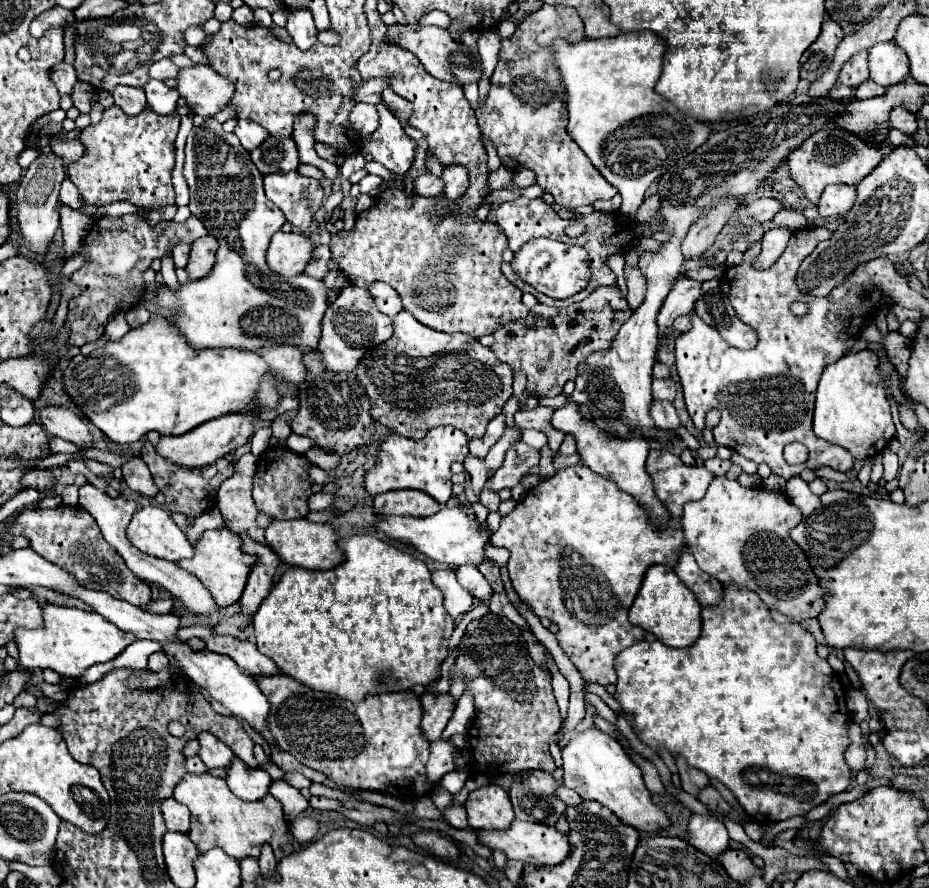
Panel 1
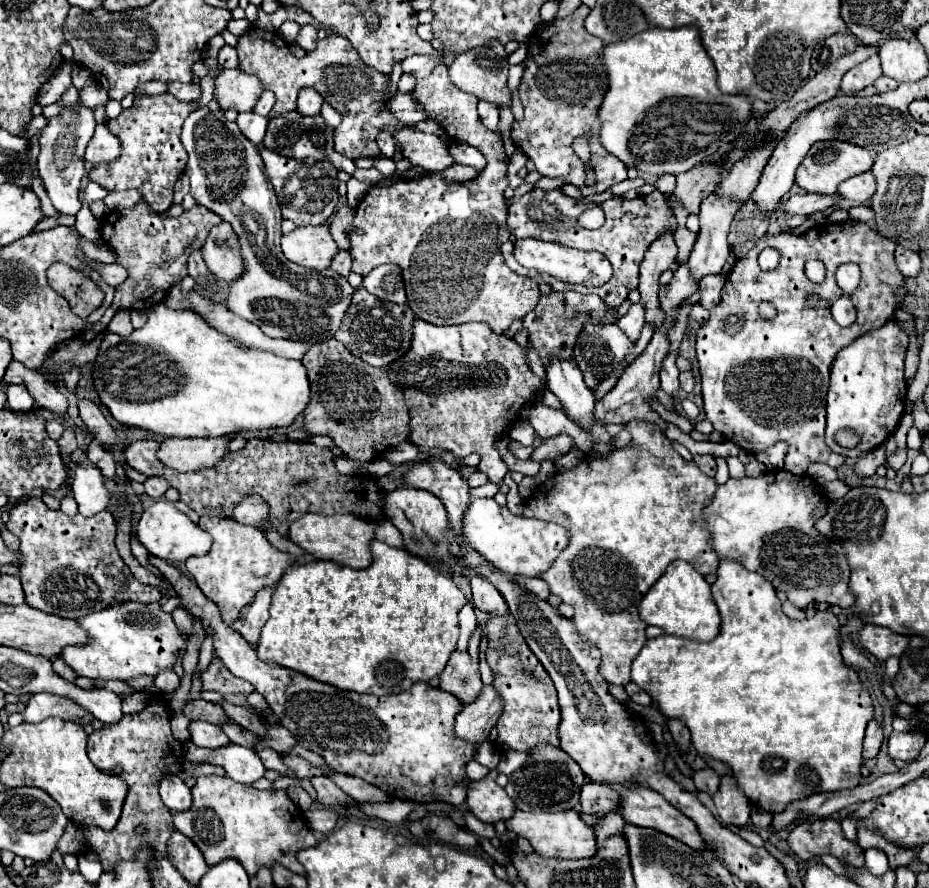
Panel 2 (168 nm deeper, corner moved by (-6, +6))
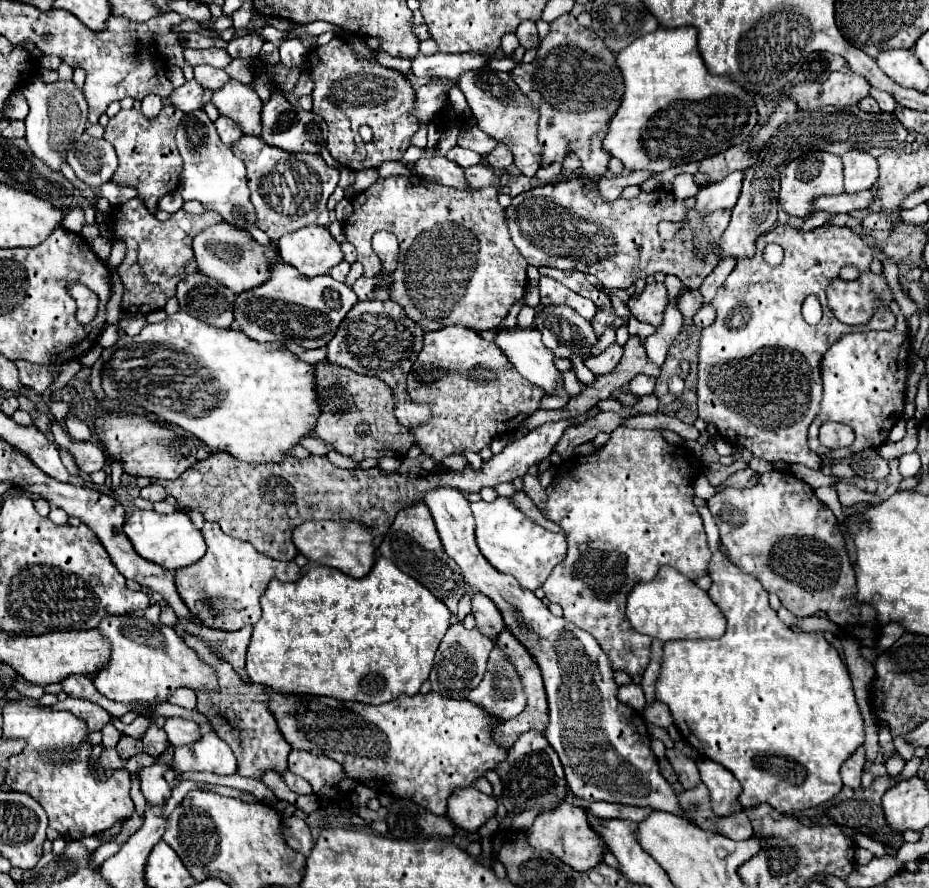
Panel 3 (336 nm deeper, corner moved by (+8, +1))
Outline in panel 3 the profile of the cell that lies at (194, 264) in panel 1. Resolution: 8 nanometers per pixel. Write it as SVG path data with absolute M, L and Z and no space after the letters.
M218 223L208 227L206 231L198 233L194 237L194 255L196 255L196 263L198 263L198 271L216 279L218 283L226 285L228 289L232 289L234 293L242 293L246 289L258 287L258 283L262 285L268 277L268 267L274 259L278 257L276 245L274 247L262 247L258 243L254 243L254 239L250 237L250 233L236 229L228 223Z

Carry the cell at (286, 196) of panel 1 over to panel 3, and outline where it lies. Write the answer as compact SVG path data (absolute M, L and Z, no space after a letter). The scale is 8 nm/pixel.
M242 137L234 147L234 155L240 157L248 169L250 201L258 213L258 227L272 239L296 231L306 225L328 225L326 201L338 185L338 171L328 167L320 155L310 153L286 153L278 147L262 143L258 137Z

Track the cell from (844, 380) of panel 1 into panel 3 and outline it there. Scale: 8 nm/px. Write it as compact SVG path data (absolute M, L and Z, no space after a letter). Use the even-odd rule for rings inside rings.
M902 313L896 319L894 329L890 331L868 331L868 333L850 333L844 335L840 341L836 341L824 355L822 359L822 385L824 385L824 393L822 393L822 401L820 401L820 411L816 415L816 419L810 425L810 433L808 433L808 445L814 453L818 455L826 455L832 459L844 459L848 455L854 455L858 451L864 451L866 447L880 447L886 439L890 429L894 427L894 423L900 419L902 415L902 407L904 407L904 391L906 391L906 377L910 371L910 363L908 363L908 351L904 347L904 343L908 343L908 325L902 319ZM826 421L840 421L846 423L854 429L856 439L848 449L836 449L836 451L828 451L826 447L820 445L818 441L818 427Z

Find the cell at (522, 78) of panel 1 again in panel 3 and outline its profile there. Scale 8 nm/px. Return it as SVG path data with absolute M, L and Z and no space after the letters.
M572 13L552 21L534 63L516 65L512 79L540 113L538 143L542 145L542 167L564 163L568 149L580 159L580 177L606 177L610 155L602 149L602 139L610 117L622 97L622 75L614 65L614 53L580 27Z

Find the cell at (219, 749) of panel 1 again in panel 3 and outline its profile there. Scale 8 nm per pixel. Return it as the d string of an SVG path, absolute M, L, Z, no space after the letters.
M166 719L164 731L168 735L168 741L178 747L178 745L190 745L202 739L202 731L194 721L188 719Z

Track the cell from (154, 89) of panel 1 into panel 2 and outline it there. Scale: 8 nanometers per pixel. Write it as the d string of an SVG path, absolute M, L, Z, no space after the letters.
M170 82L168 92L176 96L180 102L196 102L200 98L200 86L196 82L190 84L180 84L180 82Z

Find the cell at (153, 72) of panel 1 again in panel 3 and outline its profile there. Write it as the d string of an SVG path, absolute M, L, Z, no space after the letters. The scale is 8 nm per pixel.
M198 65L194 67L194 79L204 87L204 89L220 89L230 77L222 71L222 69L216 69L212 65Z

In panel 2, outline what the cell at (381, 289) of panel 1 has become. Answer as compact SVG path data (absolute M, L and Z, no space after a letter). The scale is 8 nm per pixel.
M382 264L376 270L372 270L368 276L364 276L362 286L386 300L386 302L396 302L396 304L406 304L406 292L404 292L404 280L402 280L402 270L396 264Z

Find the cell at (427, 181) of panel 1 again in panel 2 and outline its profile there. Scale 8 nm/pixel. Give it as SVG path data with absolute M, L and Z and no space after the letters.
M456 164L456 166L450 166L448 170L442 170L440 174L444 174L444 176L450 178L450 180L464 182L464 180L474 180L474 178L480 174L480 170L472 170L470 166L460 166L460 164Z

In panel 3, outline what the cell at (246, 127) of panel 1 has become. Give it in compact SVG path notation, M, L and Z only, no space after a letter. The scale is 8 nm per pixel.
M218 117L218 121L214 123L216 125L216 129L218 129L218 135L220 135L220 139L222 139L222 143L224 145L228 145L228 147L232 147L244 133L238 129L238 125L234 125L232 123L232 119L228 119L228 117Z

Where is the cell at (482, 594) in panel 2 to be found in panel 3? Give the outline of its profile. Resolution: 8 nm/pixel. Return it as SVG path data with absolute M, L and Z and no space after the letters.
M482 593L472 595L472 615L476 619L476 629L488 635L490 639L496 639L496 635L504 629L504 621L496 605Z

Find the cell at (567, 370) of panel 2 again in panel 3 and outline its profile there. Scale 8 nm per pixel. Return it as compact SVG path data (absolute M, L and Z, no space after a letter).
M500 329L496 345L508 355L516 371L530 383L544 389L546 395L552 395L556 391L562 379L562 371L558 371L554 365L554 353L542 343L538 329Z

